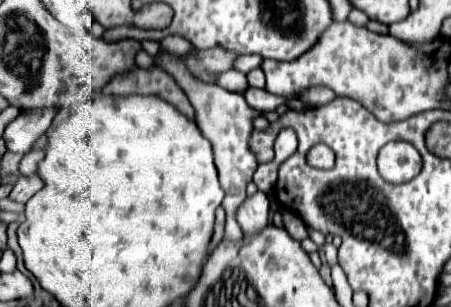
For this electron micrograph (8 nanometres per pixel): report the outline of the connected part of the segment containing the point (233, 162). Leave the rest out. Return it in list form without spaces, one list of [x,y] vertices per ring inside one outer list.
[[[160,51],[160,55],[156,57],[156,65],[160,69],[166,69],[174,77],[174,81],[178,81],[178,85],[182,85],[182,91],[186,93],[186,97],[190,99],[190,103],[196,111],[198,129],[212,143],[214,163],[216,163],[216,169],[220,175],[222,189],[226,193],[226,197],[222,201],[222,207],[226,209],[226,215],[228,215],[224,237],[230,241],[238,241],[242,237],[242,229],[238,227],[234,215],[236,215],[238,205],[246,199],[246,185],[252,181],[252,175],[258,167],[258,163],[256,163],[256,159],[248,147],[248,139],[252,133],[252,119],[260,113],[250,109],[242,95],[230,93],[218,85],[206,85],[206,81],[198,81],[196,77],[190,77],[190,71],[186,69],[186,65],[182,65],[182,61],[178,61],[178,55],[170,55],[166,51]]]

